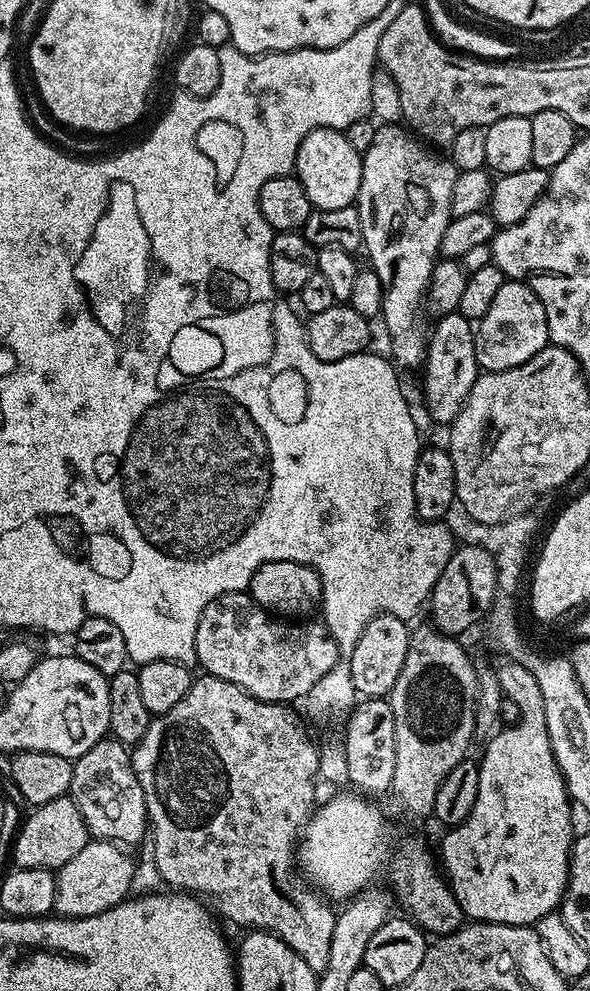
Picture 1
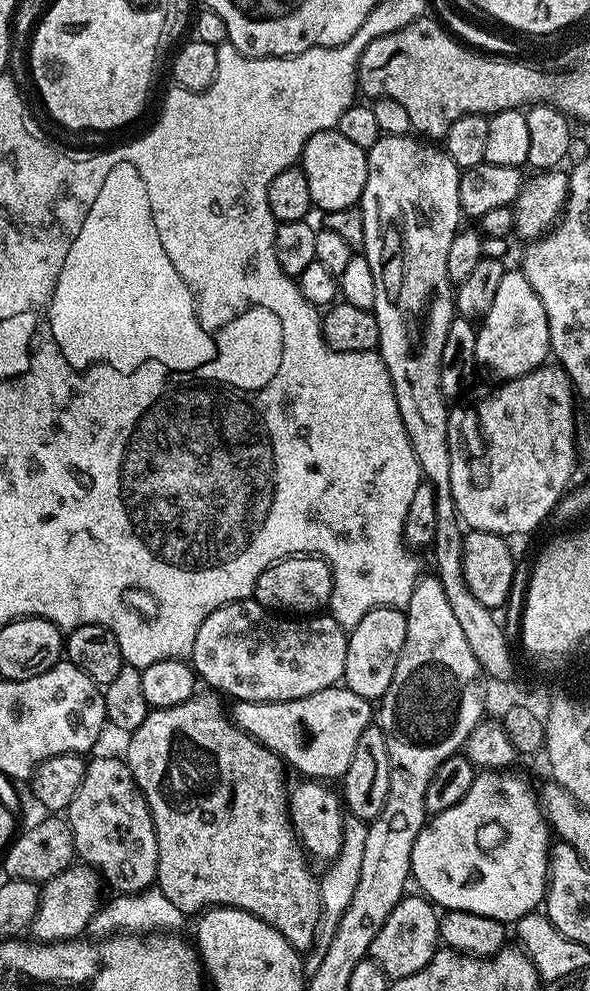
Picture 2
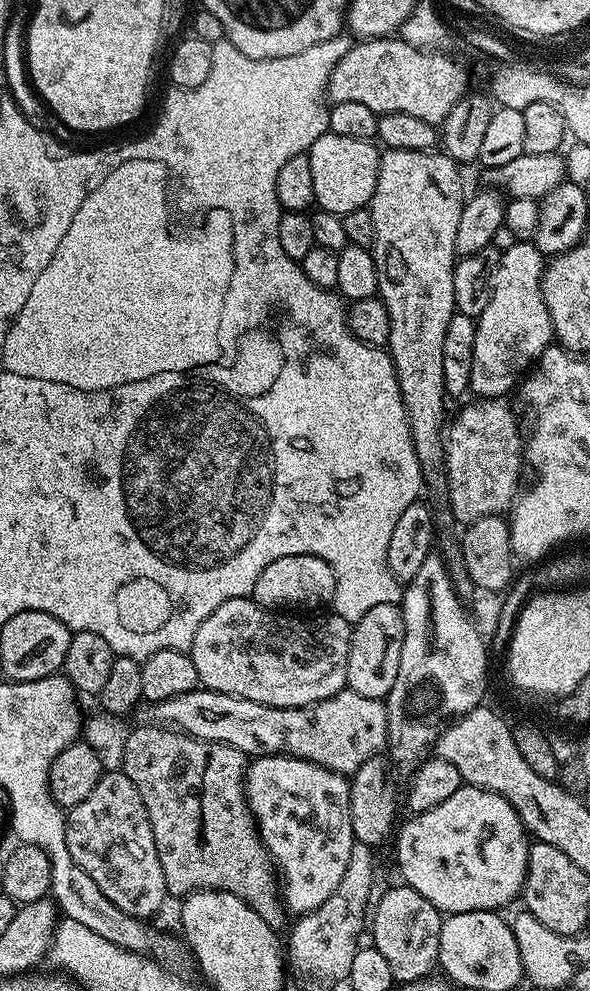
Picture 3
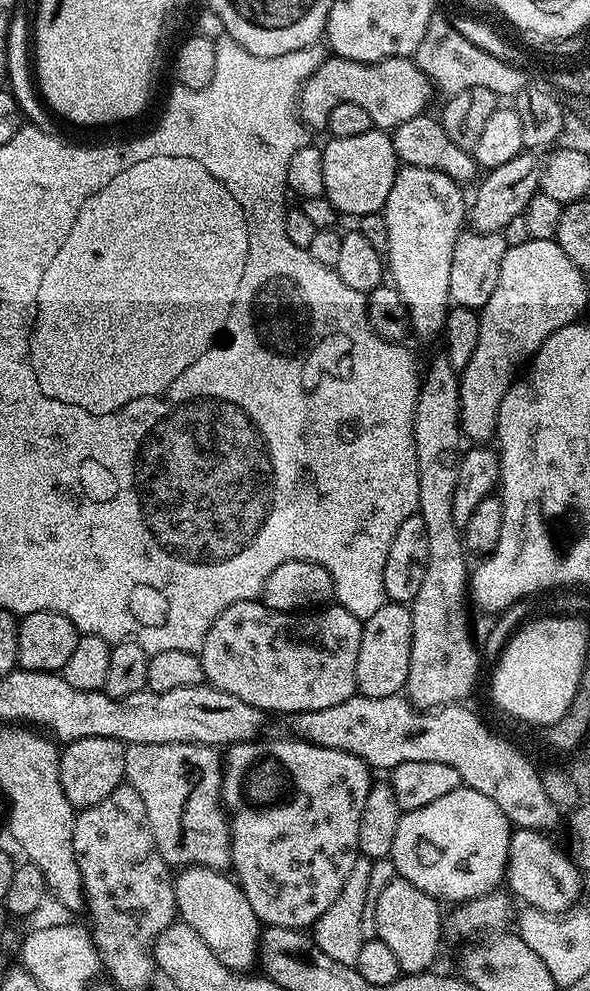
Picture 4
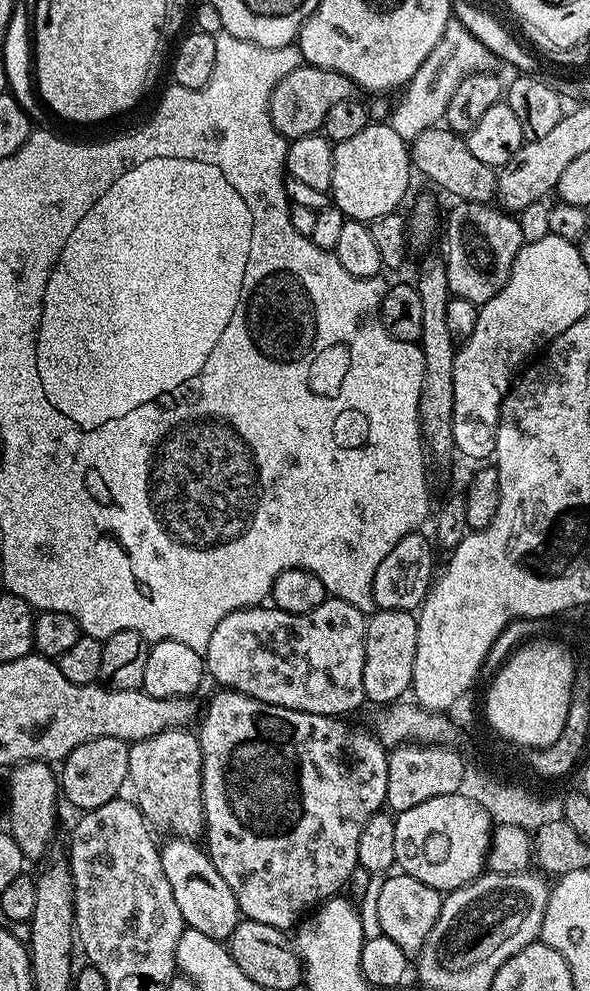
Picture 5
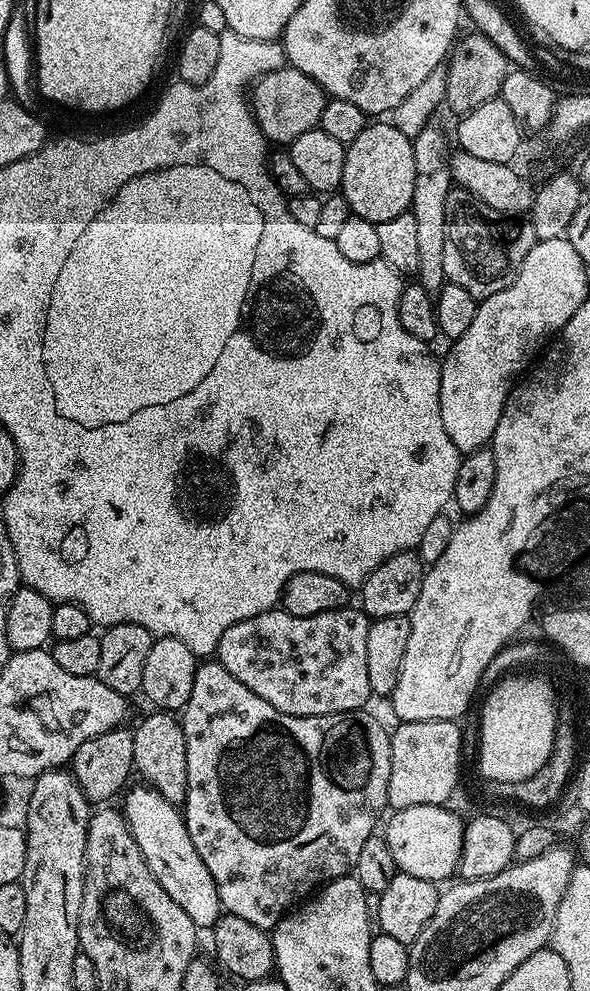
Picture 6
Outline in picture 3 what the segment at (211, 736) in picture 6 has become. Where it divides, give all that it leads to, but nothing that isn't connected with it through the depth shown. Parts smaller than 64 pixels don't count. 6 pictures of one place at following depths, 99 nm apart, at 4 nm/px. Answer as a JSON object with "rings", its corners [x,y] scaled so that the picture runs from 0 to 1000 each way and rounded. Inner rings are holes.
{"rings":[[[437,763],[420,772],[414,798],[420,805],[420,816],[427,818],[434,835],[441,837],[441,849],[454,856],[461,870],[471,877],[483,917],[490,921],[503,920],[502,924],[508,926],[539,918],[585,885],[595,859],[603,852],[593,825],[592,784],[497,763]]]}

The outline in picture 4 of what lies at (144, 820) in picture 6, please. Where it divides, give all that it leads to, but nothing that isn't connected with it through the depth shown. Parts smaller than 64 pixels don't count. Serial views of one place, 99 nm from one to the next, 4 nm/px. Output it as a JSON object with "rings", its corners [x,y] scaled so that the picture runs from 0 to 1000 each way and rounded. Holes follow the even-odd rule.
{"rings":[[[308,876],[297,881],[298,919],[303,927],[334,940],[336,947],[363,959],[363,967],[393,981],[420,983],[436,976],[441,959],[441,927],[424,918],[417,902],[392,883],[363,876]]]}

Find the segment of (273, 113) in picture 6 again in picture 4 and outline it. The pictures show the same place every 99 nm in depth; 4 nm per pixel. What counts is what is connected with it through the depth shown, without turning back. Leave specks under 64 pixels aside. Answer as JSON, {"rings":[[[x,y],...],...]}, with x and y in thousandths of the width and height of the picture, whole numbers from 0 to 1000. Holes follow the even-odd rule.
{"rings":[[[575,54],[558,55],[525,75],[525,79],[508,89],[505,112],[508,122],[524,131],[554,130],[559,111],[580,103],[600,103],[627,115],[632,126],[644,131],[663,131],[695,123],[695,119],[720,116],[725,104],[736,98],[736,86],[725,76],[707,67],[703,60],[669,57],[642,61],[632,65],[615,65],[597,59],[580,59]]]}

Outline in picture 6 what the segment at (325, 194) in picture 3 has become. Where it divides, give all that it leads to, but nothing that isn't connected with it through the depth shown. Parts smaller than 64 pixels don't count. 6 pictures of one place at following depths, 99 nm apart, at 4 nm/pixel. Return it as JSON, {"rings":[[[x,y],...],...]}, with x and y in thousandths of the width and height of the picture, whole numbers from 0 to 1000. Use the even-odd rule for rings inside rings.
{"rings":[[[631,123],[586,146],[586,168],[580,168],[575,197],[586,200],[597,217],[646,226],[693,213],[702,200],[702,151],[698,141],[661,123]]]}

